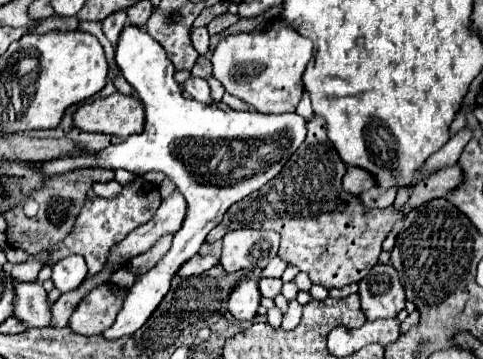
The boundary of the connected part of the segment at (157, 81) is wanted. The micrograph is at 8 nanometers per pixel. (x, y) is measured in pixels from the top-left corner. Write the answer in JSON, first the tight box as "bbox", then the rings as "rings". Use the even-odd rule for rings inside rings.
{"bbox":[38,26,306,340],"rings":[[[126,26],[120,34],[116,48],[116,62],[128,80],[128,84],[136,90],[146,108],[146,126],[142,134],[134,134],[126,138],[122,144],[108,146],[96,154],[84,156],[68,156],[58,160],[45,161],[38,170],[44,174],[62,174],[74,168],[112,168],[112,170],[128,170],[134,174],[146,174],[152,170],[164,172],[182,196],[188,202],[188,214],[182,228],[176,232],[172,248],[164,254],[164,258],[140,274],[136,282],[128,288],[122,310],[118,312],[116,322],[104,332],[108,340],[118,340],[126,334],[134,334],[158,308],[166,292],[170,290],[174,274],[180,270],[184,262],[188,262],[194,254],[198,254],[206,234],[218,226],[228,212],[228,208],[254,190],[262,188],[268,180],[272,180],[286,160],[298,150],[298,146],[306,138],[306,120],[296,112],[290,114],[262,114],[262,112],[236,112],[222,102],[196,102],[192,98],[182,96],[182,88],[174,80],[174,66],[168,60],[164,48],[146,32],[138,30],[138,26]],[[250,178],[250,184],[230,184],[232,180]]]}

